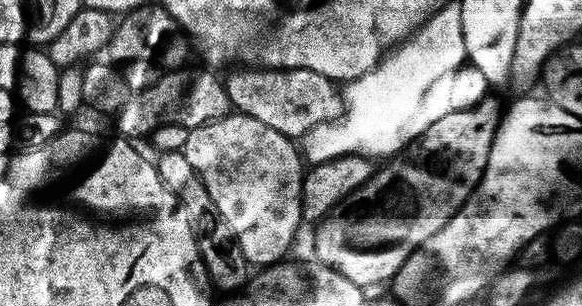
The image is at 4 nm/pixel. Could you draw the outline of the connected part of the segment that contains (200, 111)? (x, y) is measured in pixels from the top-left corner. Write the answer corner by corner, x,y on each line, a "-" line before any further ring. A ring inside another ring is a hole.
186,65
176,69
166,70
158,74
155,85
151,85
142,91
134,91
123,106
117,110
115,122
117,122
118,136
129,141
137,141
140,135
152,136
155,129
159,129
163,123
178,123
180,127
194,128
204,123
210,123
212,119
219,119
230,110
231,104
225,92
224,82
213,71
200,71
194,65

